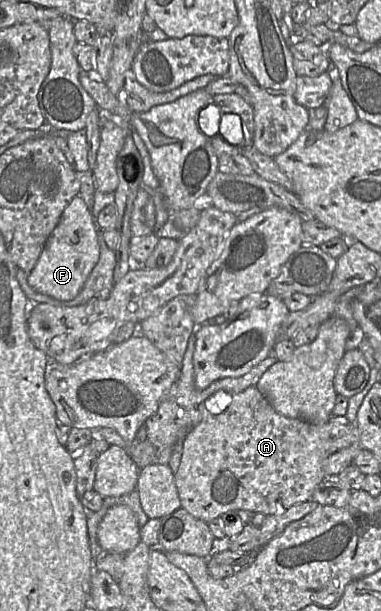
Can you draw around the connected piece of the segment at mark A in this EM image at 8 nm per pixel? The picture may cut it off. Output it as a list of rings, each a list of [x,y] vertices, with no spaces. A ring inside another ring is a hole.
[[[251,386],[239,393],[232,393],[230,405],[220,413],[207,414],[201,422],[191,429],[182,441],[181,459],[174,474],[175,484],[181,506],[195,518],[205,523],[221,517],[231,510],[246,510],[253,513],[263,513],[266,516],[285,512],[291,506],[310,501],[315,488],[326,478],[322,467],[326,443],[332,438],[329,421],[324,424],[313,424],[304,420],[288,418],[278,413],[257,386]]]

